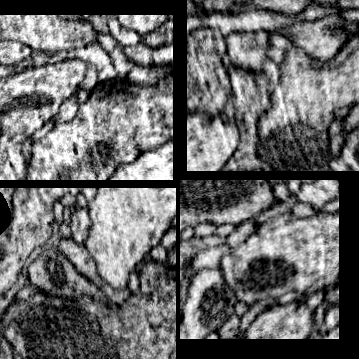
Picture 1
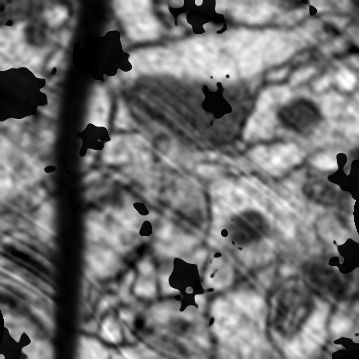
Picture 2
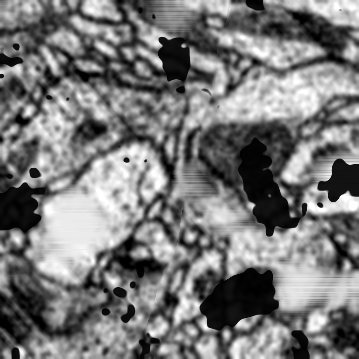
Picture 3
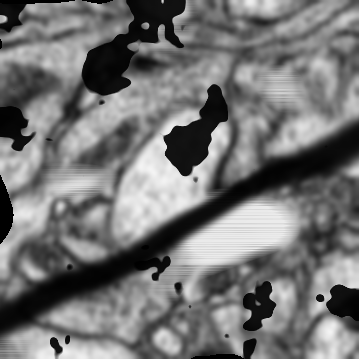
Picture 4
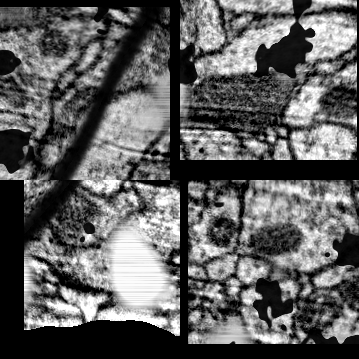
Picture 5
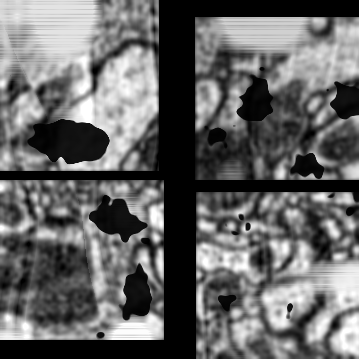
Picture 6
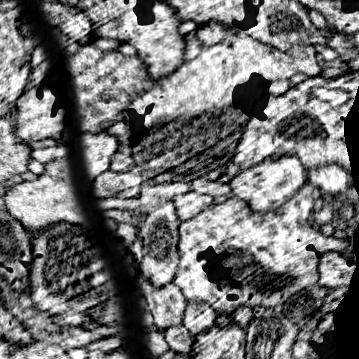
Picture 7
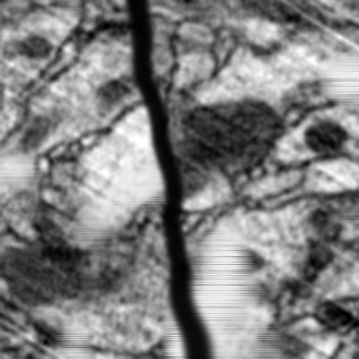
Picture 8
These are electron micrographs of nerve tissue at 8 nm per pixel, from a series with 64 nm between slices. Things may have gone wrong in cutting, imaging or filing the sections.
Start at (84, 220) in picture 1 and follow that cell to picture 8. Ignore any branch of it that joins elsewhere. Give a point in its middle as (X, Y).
(62, 175)

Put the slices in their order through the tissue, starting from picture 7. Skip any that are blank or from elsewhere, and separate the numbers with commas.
7, 2, 5, 3, 8, 1, 4, 6

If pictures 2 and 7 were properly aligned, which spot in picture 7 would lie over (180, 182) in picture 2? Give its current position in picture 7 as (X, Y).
(155, 217)

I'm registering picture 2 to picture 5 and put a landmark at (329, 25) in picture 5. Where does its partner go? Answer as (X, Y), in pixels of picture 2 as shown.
(271, 34)

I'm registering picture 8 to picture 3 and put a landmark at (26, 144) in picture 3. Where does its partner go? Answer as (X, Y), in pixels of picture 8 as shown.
(58, 99)

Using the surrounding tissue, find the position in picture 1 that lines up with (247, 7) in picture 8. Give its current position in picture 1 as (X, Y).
(301, 24)

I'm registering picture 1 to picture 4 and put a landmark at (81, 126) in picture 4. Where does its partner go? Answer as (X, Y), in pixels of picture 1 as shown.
(56, 138)

